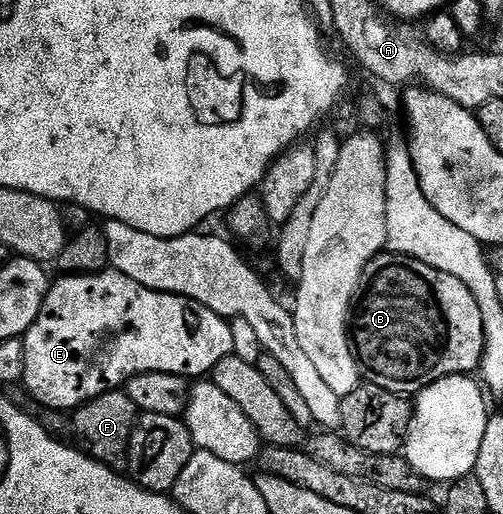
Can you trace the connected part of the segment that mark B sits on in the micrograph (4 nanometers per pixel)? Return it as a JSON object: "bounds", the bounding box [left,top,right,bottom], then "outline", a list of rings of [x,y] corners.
{"bounds":[350,252,484,396],"outline":[[[381,252],[362,272],[360,285],[350,318],[350,341],[365,383],[386,388],[386,392],[415,396],[443,378],[479,371],[484,355],[482,311],[458,276],[438,272],[438,268],[430,268],[430,264],[422,264],[417,258]]]}

